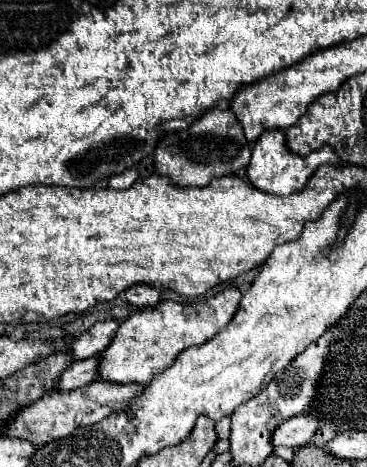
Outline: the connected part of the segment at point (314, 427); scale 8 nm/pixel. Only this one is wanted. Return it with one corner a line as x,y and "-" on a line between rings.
303,414
297,418
291,418
289,422
283,422
275,434
273,434
273,444
275,446
287,446
287,448
299,448
305,446
313,440
315,432
319,430
321,420
311,416
311,414

